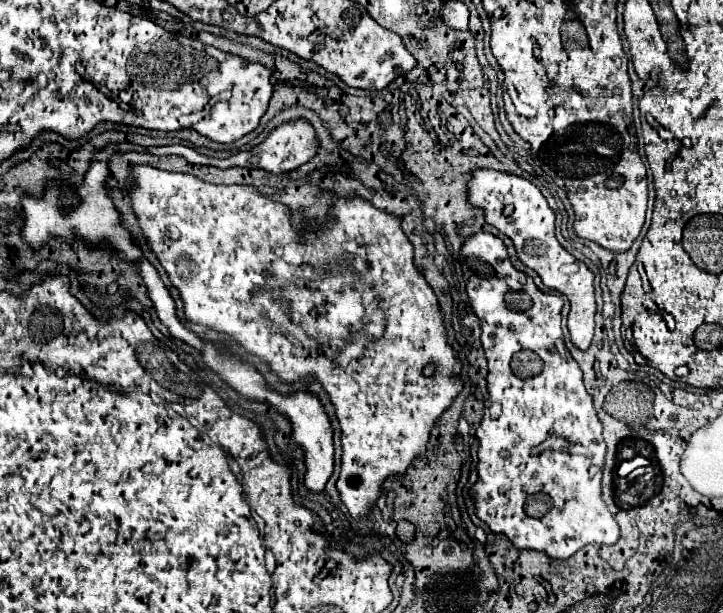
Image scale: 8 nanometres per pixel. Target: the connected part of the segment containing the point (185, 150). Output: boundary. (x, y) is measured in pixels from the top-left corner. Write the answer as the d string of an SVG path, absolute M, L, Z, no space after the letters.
M298 119L292 123L284 123L278 129L274 129L268 139L260 145L256 145L250 151L242 151L238 155L232 155L230 159L214 159L214 157L204 157L198 155L192 147L186 145L168 145L168 147L140 147L134 143L124 143L122 151L140 151L140 153L154 153L154 155L180 155L184 157L188 163L194 165L210 165L210 167L218 167L218 169L230 169L230 167L254 167L254 169L262 169L268 171L272 175L288 175L290 171L294 171L296 167L300 167L304 161L310 161L310 157L318 151L318 143L314 139L314 129L308 121Z

